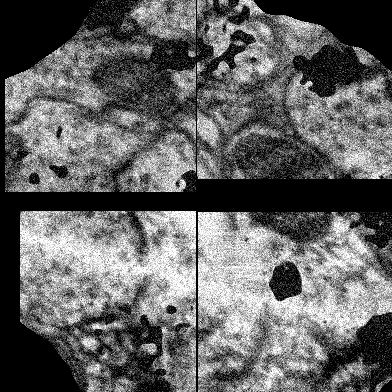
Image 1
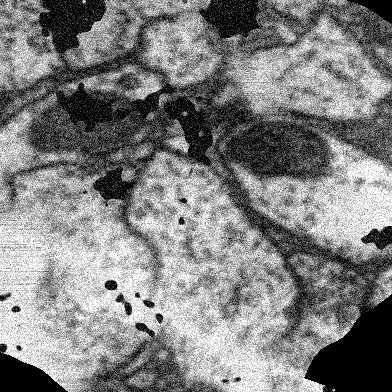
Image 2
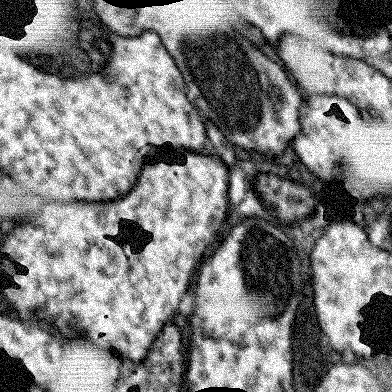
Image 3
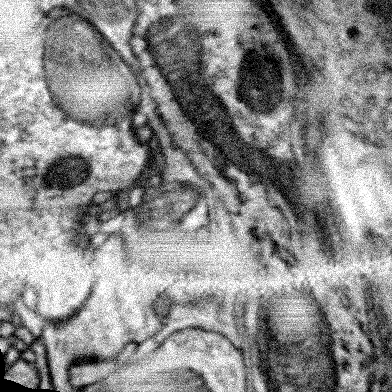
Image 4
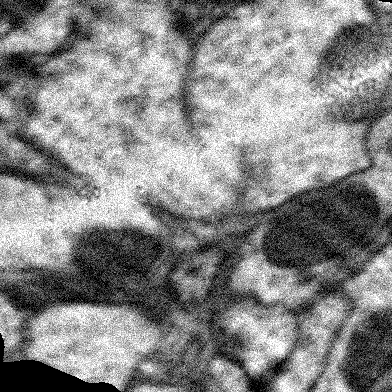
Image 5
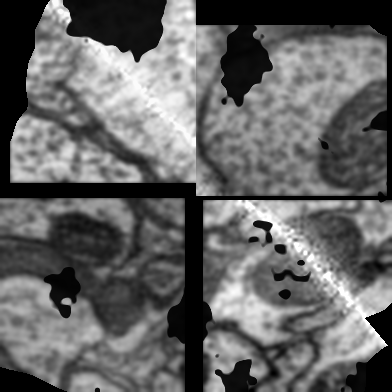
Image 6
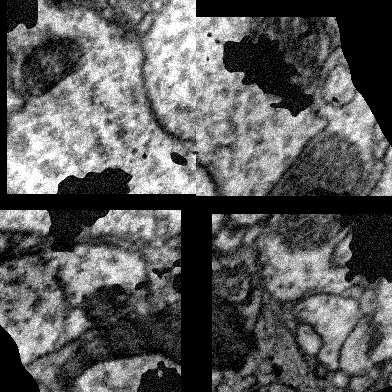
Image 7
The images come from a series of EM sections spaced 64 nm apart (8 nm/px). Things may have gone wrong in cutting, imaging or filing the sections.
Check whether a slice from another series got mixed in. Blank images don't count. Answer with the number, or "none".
4

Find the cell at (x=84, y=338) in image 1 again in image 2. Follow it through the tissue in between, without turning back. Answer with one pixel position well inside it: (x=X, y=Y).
(x=143, y=379)

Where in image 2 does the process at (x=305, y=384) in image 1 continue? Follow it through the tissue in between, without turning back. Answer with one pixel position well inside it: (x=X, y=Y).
(x=335, y=317)

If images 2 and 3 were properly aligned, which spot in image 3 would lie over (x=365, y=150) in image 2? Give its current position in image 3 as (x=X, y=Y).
(x=299, y=347)

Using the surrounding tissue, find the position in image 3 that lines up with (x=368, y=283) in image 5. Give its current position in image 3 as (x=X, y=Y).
(x=273, y=25)

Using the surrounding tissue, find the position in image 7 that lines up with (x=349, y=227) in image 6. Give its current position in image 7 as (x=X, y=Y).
(x=338, y=141)

